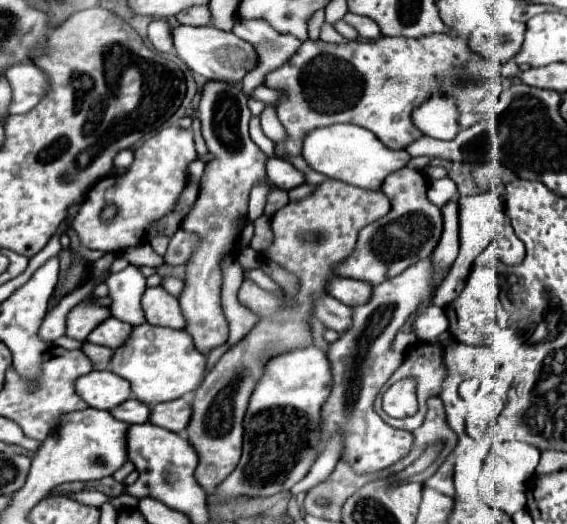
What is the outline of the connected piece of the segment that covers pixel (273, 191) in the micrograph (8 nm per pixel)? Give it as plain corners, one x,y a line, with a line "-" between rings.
270,186
270,192
268,192
268,198
266,198
266,210
264,214
270,218
276,210
280,210
282,206
288,204
288,192
282,190
282,188
276,188
276,186

